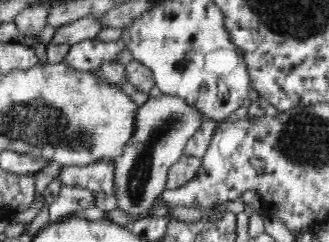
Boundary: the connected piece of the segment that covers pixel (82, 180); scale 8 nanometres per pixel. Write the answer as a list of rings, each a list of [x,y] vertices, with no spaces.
[[[102,160],[88,166],[64,167],[59,179],[62,185],[85,188],[117,197],[114,191],[115,160]]]

